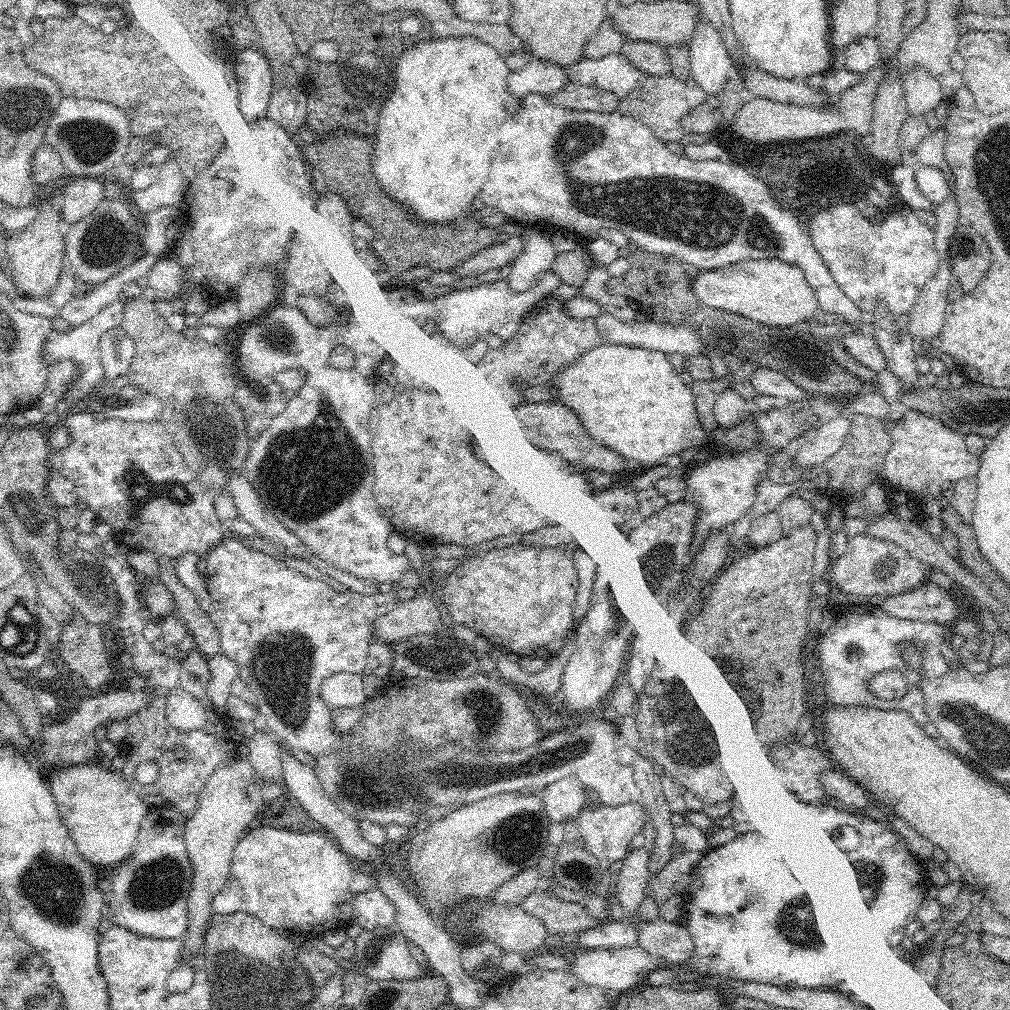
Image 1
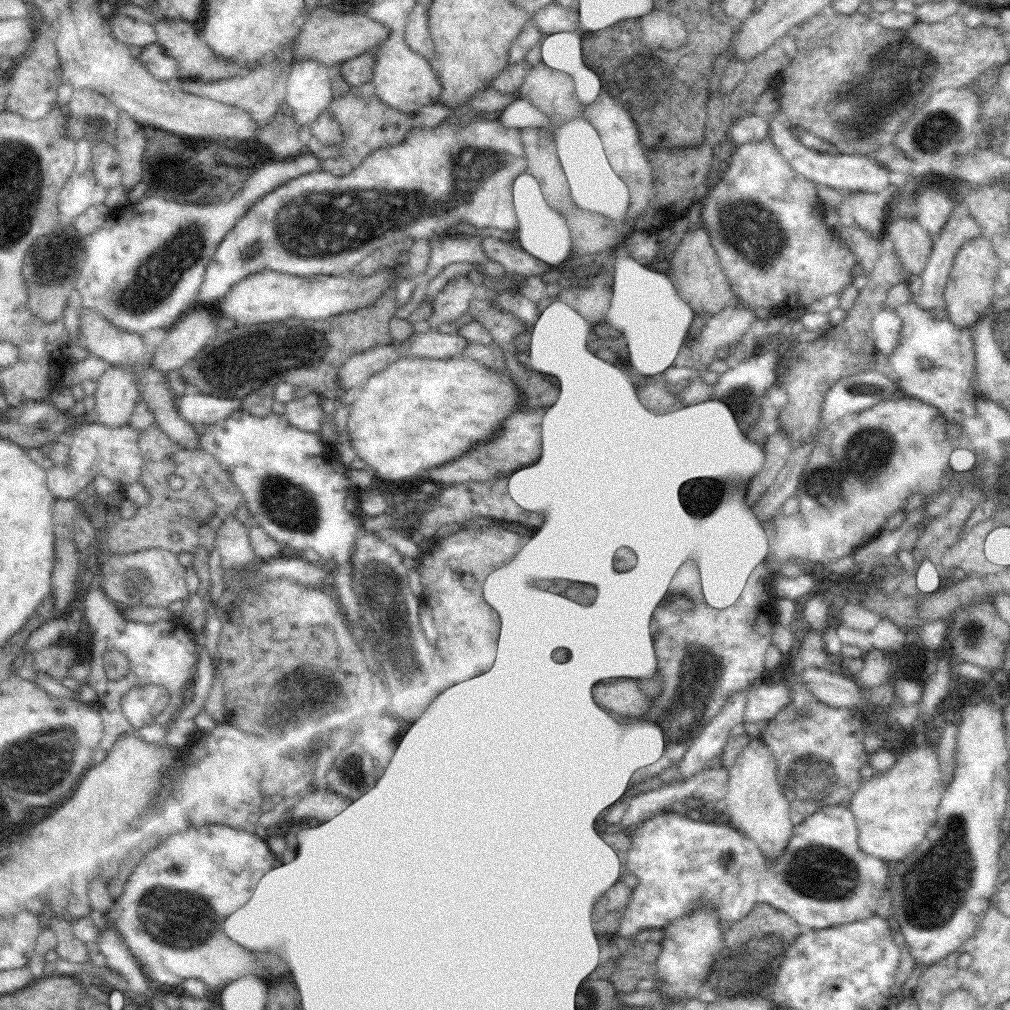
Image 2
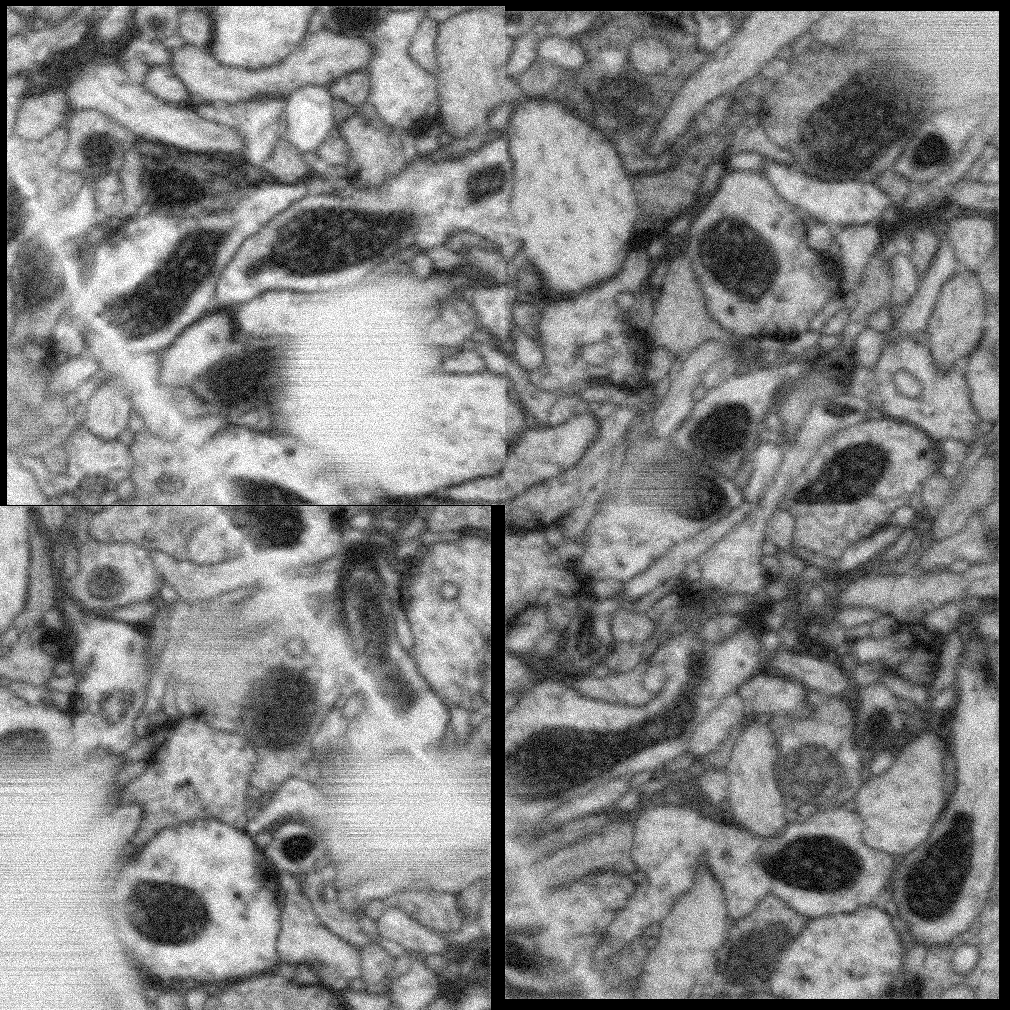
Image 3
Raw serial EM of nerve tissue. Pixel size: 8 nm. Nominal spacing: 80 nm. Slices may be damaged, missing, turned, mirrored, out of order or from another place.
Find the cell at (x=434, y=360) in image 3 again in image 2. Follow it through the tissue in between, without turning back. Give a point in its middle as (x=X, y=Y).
(x=355, y=372)

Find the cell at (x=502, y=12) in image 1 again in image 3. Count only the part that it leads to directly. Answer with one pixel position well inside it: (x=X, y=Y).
(x=567, y=55)

